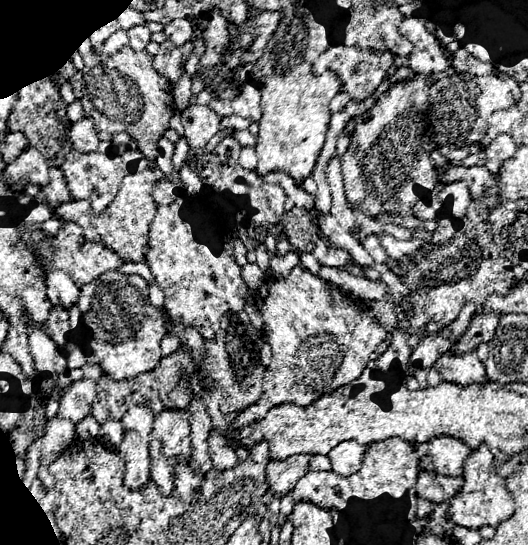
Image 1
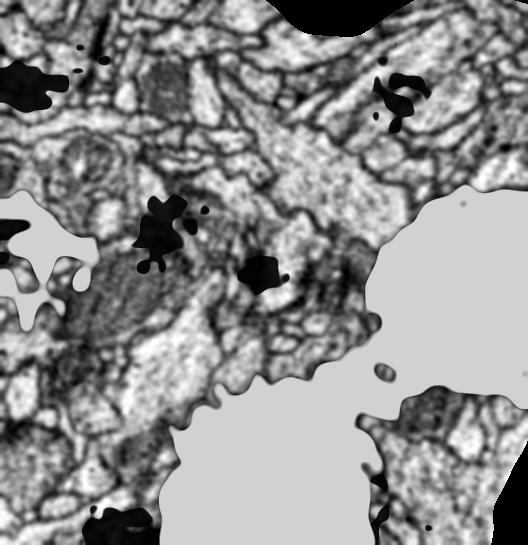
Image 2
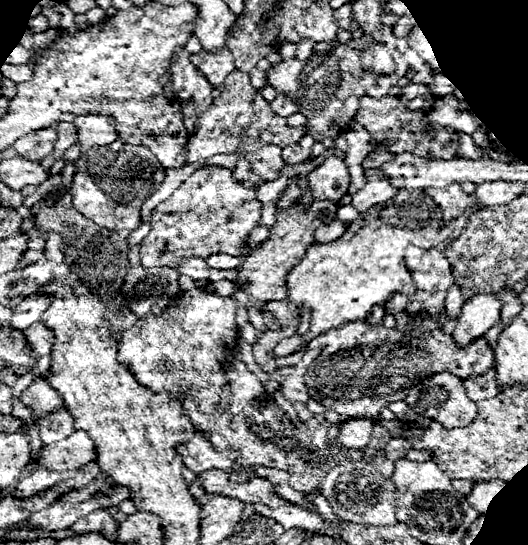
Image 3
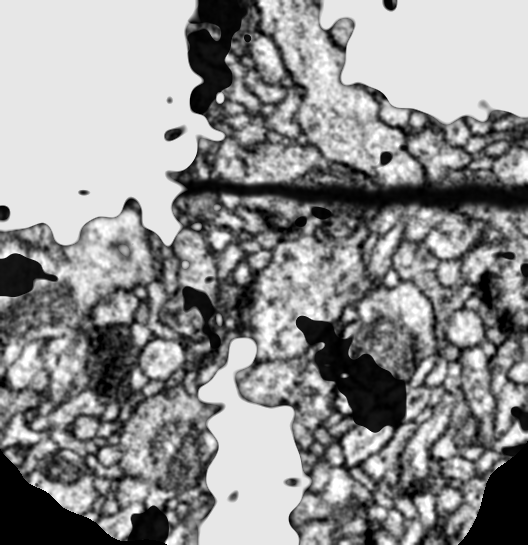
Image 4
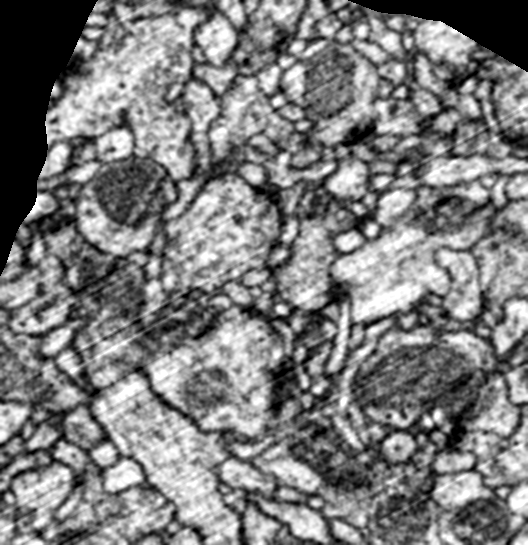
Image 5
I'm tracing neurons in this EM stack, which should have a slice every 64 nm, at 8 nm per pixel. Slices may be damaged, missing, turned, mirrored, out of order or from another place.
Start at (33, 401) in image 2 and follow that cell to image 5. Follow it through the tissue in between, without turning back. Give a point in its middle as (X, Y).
(519, 314)

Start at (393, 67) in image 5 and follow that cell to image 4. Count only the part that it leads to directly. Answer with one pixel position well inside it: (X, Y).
(107, 455)

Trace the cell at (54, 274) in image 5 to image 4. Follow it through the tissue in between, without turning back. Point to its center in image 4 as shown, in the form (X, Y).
(449, 273)

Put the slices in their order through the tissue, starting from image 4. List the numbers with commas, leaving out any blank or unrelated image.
4, 1, 5, 3, 2

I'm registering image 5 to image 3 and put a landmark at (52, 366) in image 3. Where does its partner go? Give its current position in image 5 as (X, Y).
(86, 392)

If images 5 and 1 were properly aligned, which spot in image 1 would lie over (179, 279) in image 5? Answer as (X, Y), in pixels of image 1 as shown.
(209, 316)

